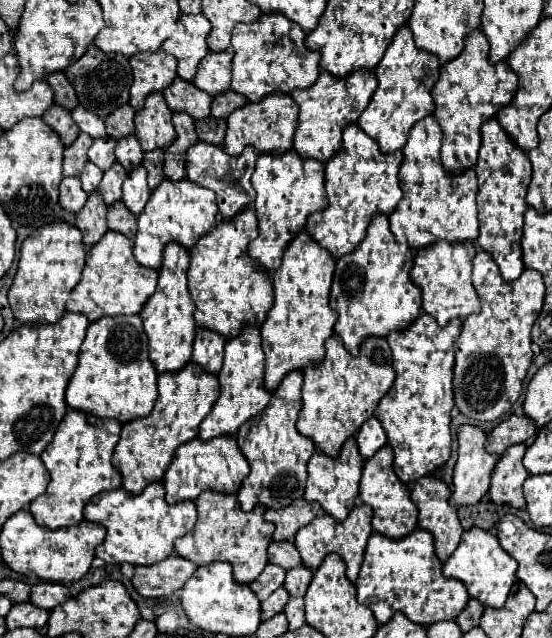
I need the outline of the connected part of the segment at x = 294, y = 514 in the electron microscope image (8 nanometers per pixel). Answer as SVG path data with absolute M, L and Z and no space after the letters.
M299 498L285 508L267 510L265 520L275 524L273 540L281 542L281 540L291 540L301 526L309 524L317 516L317 512L319 512L317 502L307 502L305 498Z

